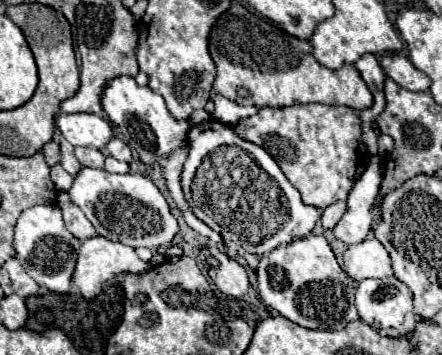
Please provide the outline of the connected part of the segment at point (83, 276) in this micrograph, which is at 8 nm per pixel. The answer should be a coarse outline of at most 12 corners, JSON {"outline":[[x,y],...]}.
{"outline":[[81,241],[73,285],[91,301],[119,273],[145,273],[133,247]]}

